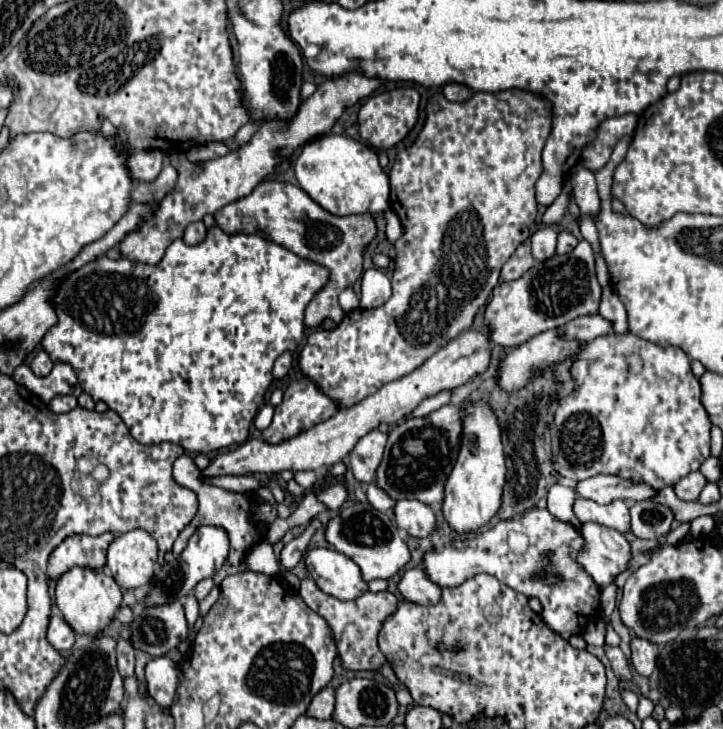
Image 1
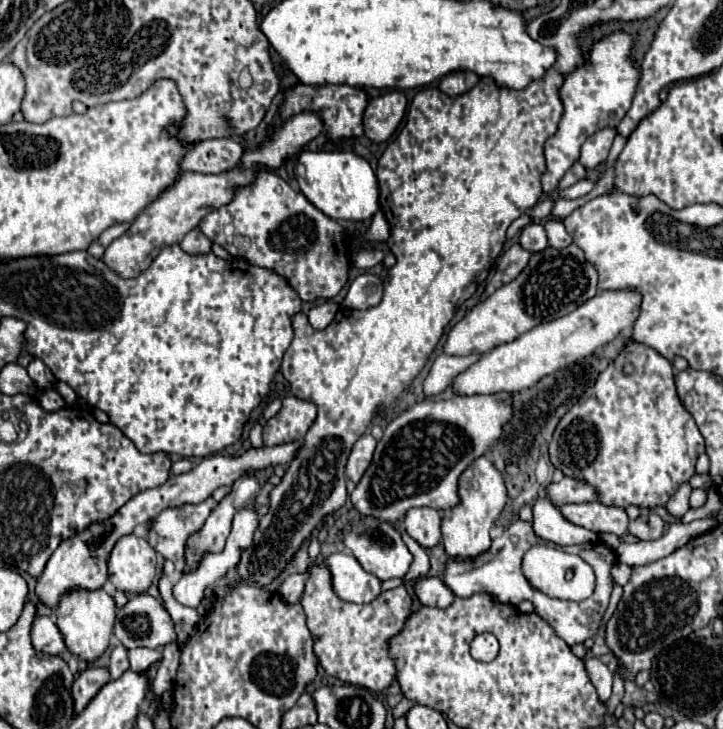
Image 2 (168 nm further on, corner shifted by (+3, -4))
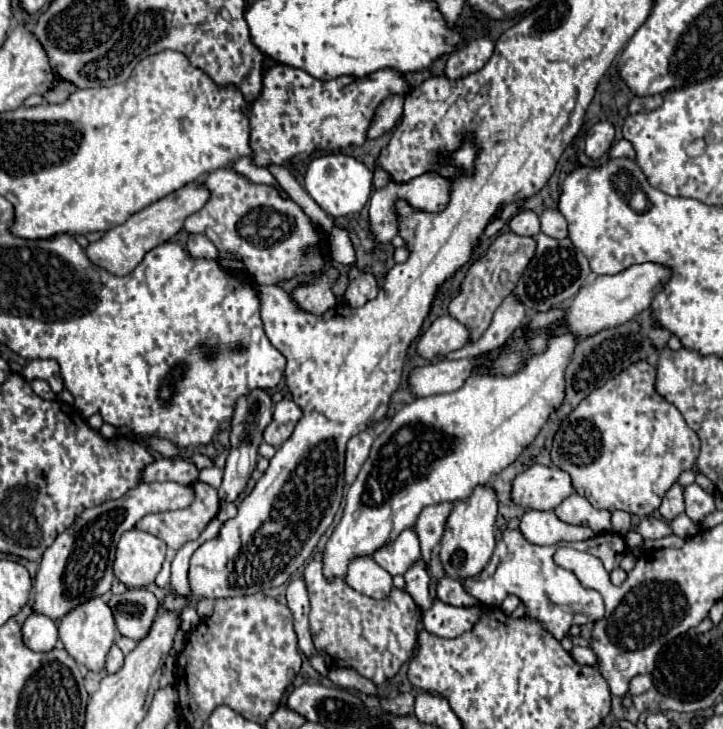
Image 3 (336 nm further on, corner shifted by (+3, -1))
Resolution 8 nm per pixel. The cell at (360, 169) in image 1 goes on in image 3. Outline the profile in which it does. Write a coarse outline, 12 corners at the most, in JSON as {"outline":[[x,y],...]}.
{"outline":[[342,153],[312,159],[306,191],[332,217],[360,213],[374,173]]}

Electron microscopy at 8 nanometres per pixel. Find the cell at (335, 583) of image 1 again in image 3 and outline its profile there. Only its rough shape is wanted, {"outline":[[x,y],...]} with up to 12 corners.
{"outline":[[356,557],[344,581],[362,595],[384,599],[392,575],[372,557]]}

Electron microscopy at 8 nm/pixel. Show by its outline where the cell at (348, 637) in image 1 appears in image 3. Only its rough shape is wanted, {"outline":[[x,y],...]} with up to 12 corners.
{"outline":[[304,569],[310,631],[328,669],[382,685],[414,653],[406,589],[370,599]]}

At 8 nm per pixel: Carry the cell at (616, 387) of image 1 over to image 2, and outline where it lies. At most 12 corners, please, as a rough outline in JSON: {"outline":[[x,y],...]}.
{"outline":[[628,342],[550,460],[604,506],[664,506],[704,438],[672,364]]}

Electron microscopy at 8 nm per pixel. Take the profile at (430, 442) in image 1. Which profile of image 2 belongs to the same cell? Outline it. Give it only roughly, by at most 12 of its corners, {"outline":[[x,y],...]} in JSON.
{"outline":[[510,392],[424,400],[384,428],[350,494],[398,522],[454,508]]}

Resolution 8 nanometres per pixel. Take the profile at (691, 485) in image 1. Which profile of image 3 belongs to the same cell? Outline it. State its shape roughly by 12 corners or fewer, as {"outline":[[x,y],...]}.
{"outline":[[674,483],[658,511],[668,521],[684,511],[684,491]]}

